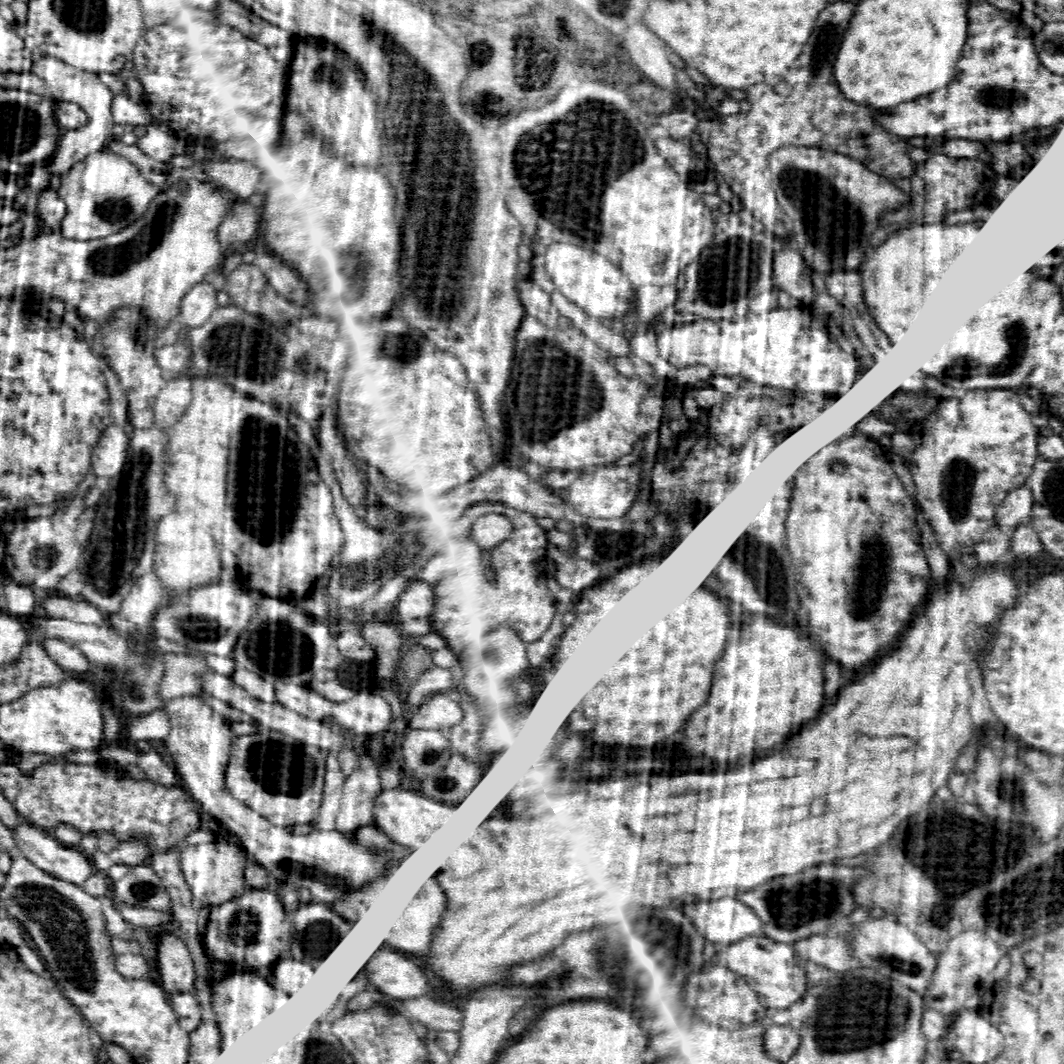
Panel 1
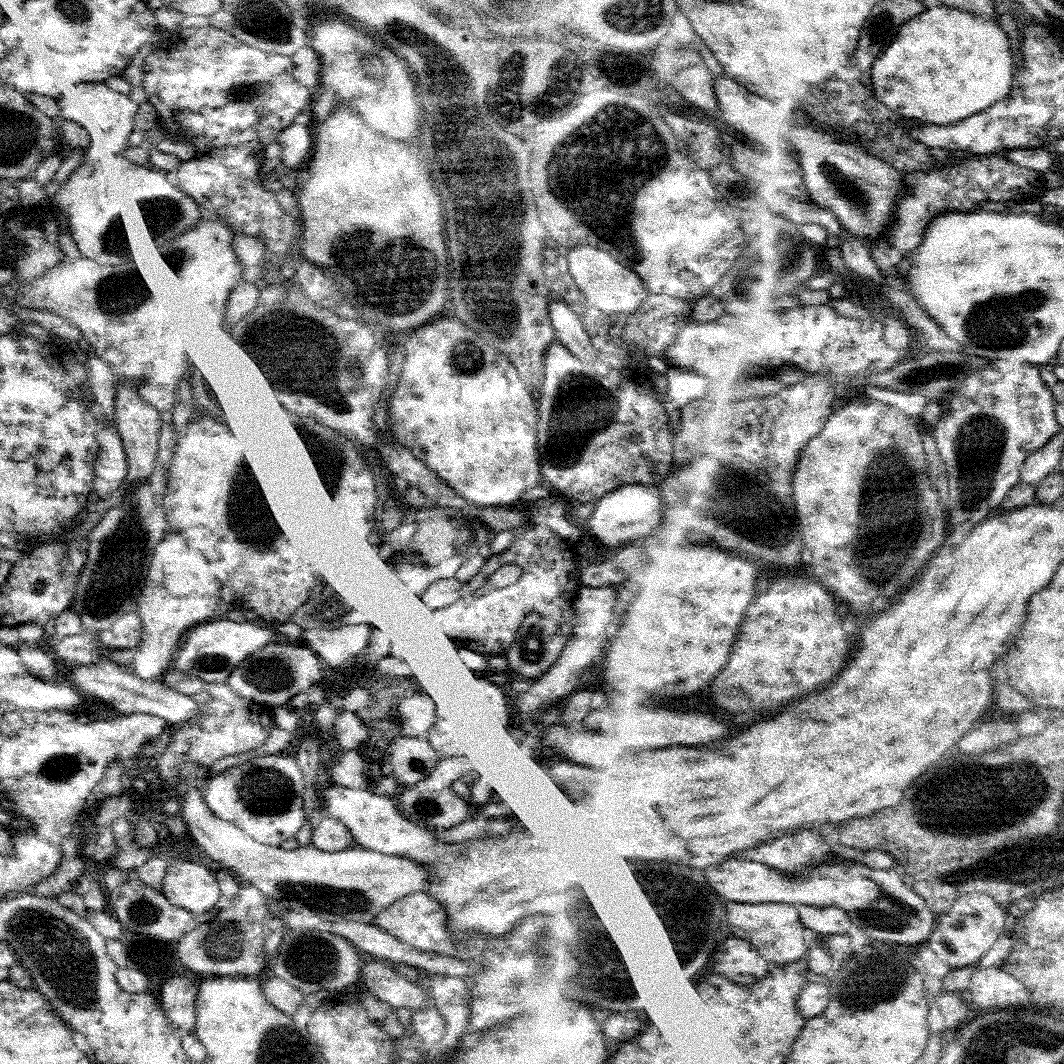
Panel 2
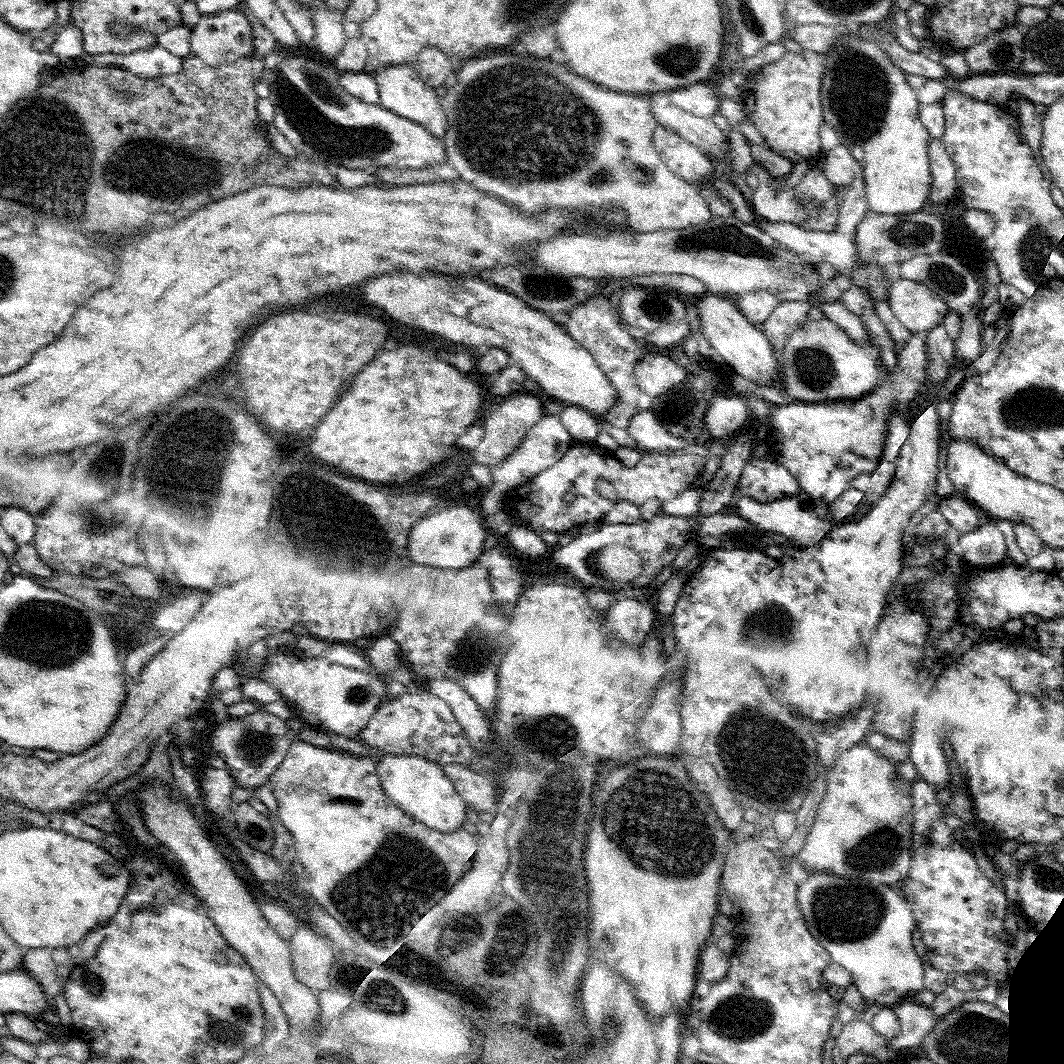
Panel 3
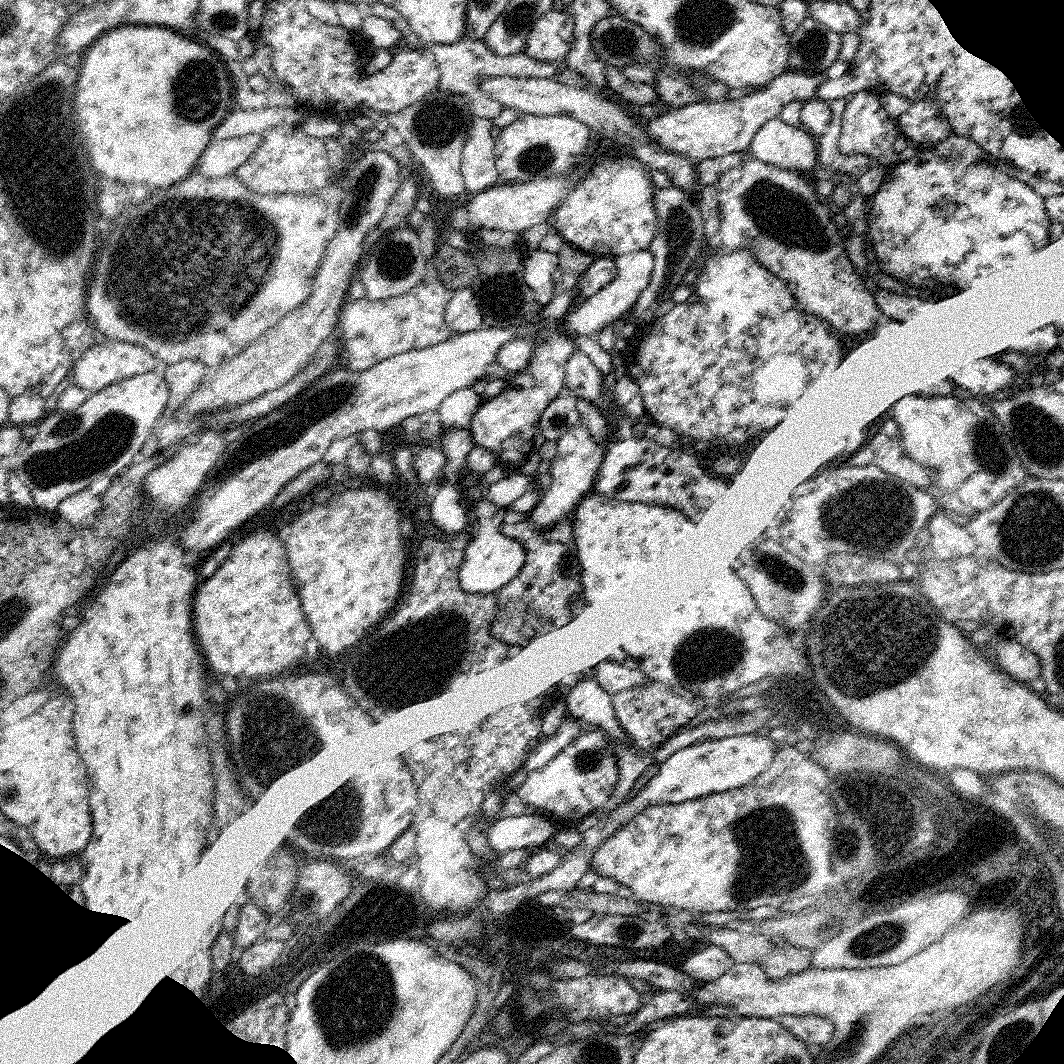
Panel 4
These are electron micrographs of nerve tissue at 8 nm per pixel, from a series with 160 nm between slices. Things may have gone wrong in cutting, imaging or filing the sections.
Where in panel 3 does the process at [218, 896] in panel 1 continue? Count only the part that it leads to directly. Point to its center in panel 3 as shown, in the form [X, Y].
[918, 308]

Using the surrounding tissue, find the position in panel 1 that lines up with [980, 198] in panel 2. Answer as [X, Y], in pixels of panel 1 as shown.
[928, 189]

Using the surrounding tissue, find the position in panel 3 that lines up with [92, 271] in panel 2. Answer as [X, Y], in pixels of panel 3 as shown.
[907, 887]

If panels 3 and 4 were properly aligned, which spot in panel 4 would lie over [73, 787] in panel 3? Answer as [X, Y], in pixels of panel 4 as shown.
[491, 1045]

